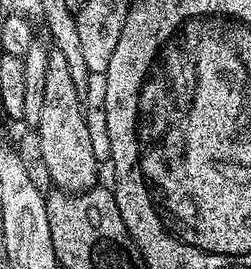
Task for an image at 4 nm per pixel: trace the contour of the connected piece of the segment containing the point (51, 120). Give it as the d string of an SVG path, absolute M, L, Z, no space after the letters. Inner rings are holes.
M53 49L48 55L46 93L42 99L38 133L42 140L42 156L57 191L80 195L97 185L98 165L90 146L90 128L84 119L84 112L82 90L74 84L72 66L60 50Z

